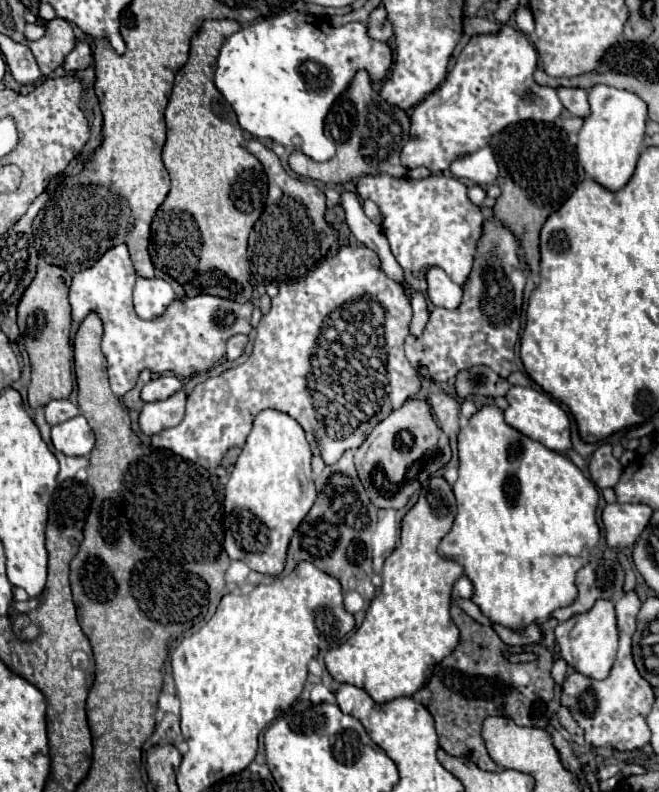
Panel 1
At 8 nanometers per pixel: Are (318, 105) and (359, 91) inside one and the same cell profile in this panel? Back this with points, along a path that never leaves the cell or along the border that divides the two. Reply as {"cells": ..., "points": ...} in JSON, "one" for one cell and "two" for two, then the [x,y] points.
{"cells":"two","points":[[325,124],[327,113],[330,111],[333,103],[335,103],[337,97],[340,97],[347,91],[351,86],[351,81],[359,72]]}

